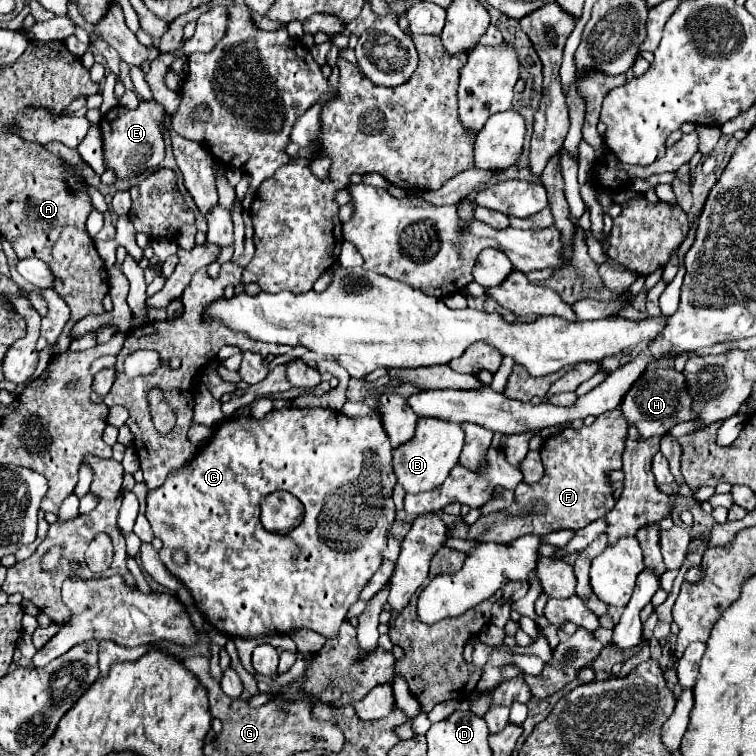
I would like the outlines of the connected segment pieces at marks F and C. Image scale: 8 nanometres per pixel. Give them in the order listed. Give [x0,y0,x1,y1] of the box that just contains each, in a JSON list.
[[451,409,627,543],[145,407,397,639]]

